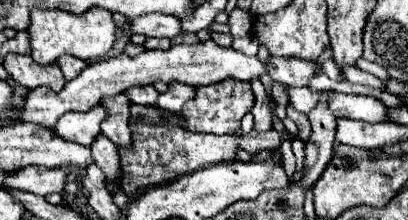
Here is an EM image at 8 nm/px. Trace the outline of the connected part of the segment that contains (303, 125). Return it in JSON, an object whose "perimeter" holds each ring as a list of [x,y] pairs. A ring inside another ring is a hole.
{"perimeter":[[[290,104],[287,105],[286,115],[296,123],[298,131],[300,132],[299,137],[302,140],[302,142],[306,144],[306,140],[303,139],[308,139],[309,136],[305,136],[304,134],[305,132],[307,132],[307,134],[309,133],[310,135],[312,131],[307,115],[304,115],[303,113],[300,113],[295,109],[292,109],[292,106]]]}

